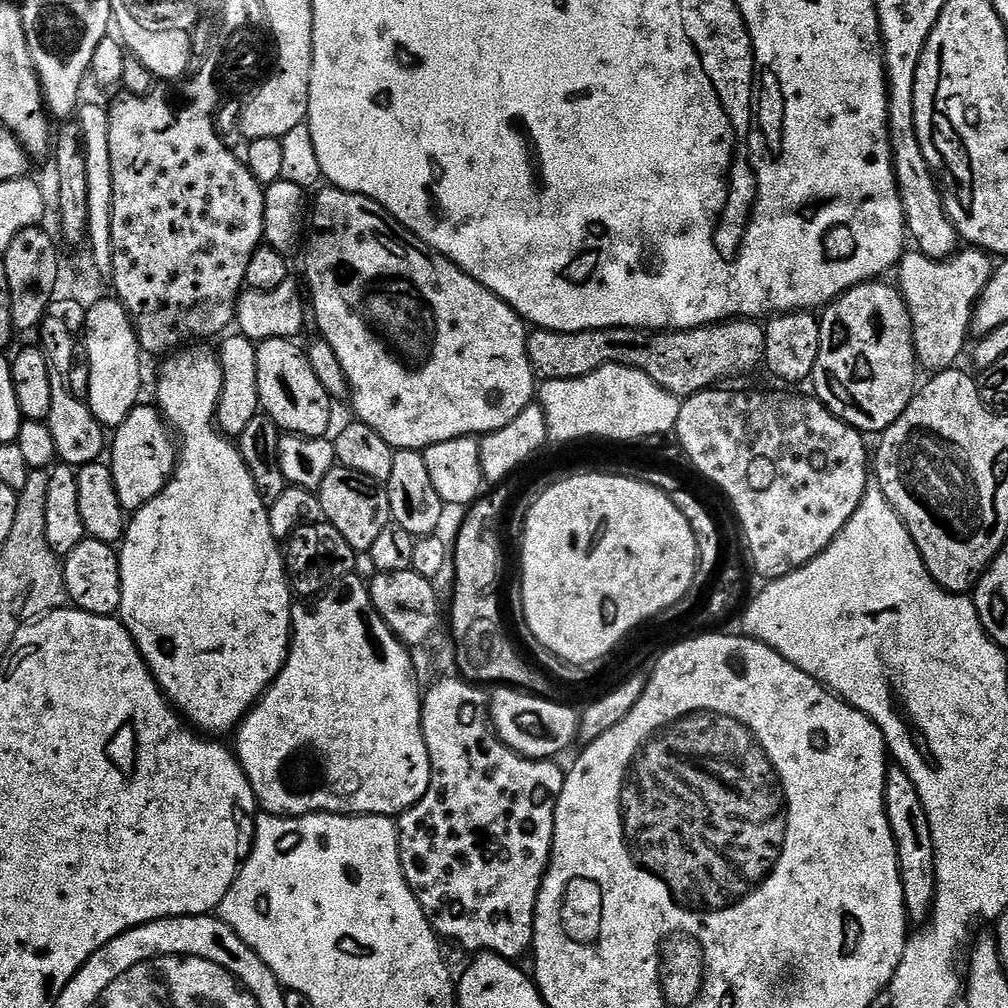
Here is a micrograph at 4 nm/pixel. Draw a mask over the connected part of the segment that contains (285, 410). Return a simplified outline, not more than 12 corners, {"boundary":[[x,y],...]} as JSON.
{"boundary":[[292,340],[257,347],[263,415],[327,437],[333,397]]}

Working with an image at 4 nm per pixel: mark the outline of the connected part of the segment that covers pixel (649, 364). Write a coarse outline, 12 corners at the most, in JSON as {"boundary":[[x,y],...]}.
{"boundary":[[765,325],[528,334],[541,381],[637,368],[687,398],[764,362]]}

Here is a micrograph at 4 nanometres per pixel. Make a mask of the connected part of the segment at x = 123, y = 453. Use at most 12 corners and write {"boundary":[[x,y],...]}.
{"boundary":[[137,406],[114,429],[118,502],[134,514],[178,459],[167,420]]}

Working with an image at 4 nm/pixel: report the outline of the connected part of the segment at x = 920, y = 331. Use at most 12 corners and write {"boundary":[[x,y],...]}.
{"boundary":[[983,250],[900,257],[928,374],[957,363],[993,271]]}

